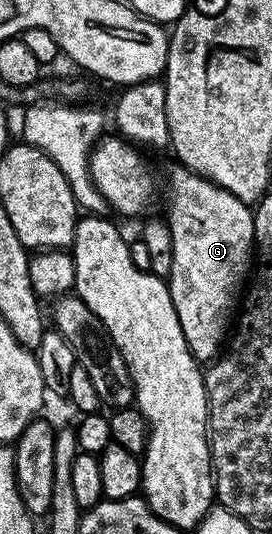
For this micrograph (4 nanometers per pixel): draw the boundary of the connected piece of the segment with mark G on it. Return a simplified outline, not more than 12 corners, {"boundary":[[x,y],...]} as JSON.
{"boundary":[[175,168],[173,308],[219,357],[253,270],[248,203]]}

